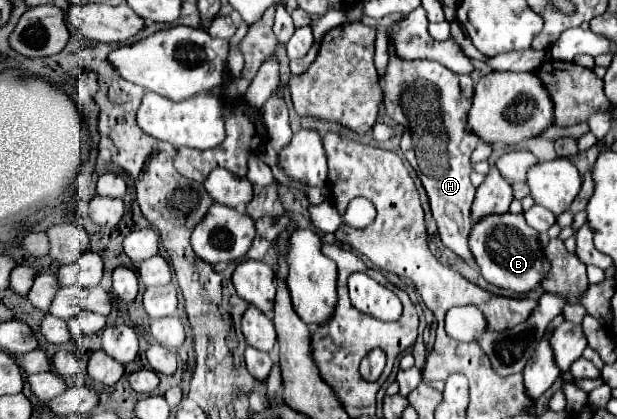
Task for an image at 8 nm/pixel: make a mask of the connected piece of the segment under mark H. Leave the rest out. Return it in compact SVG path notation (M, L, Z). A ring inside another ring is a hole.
M389 42L389 64L385 68L385 74L379 76L381 90L383 90L383 104L387 108L387 114L391 120L403 126L403 138L401 138L401 152L405 154L407 162L417 172L431 204L433 218L437 220L439 238L443 246L453 250L455 254L463 256L465 260L471 260L471 252L467 246L467 236L471 232L471 202L475 196L475 186L471 184L471 152L477 146L479 138L477 134L469 134L465 126L465 118L469 112L469 106L473 104L473 78L471 76L459 76L447 70L443 64L433 60L403 60L397 58L393 50L393 42Z

